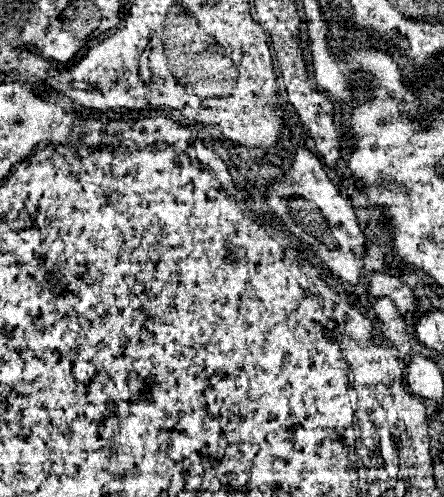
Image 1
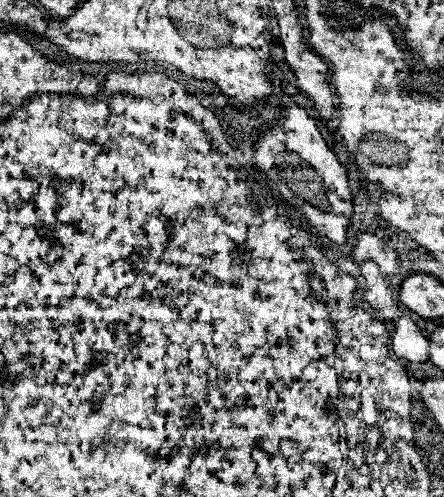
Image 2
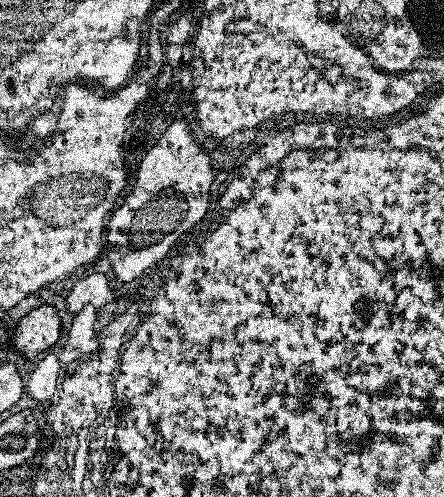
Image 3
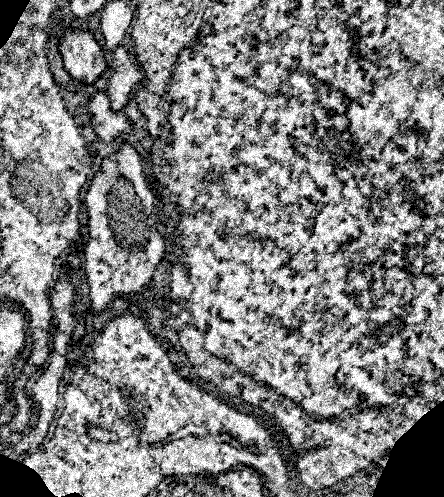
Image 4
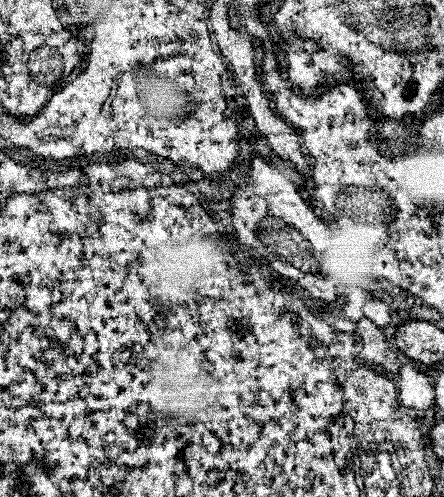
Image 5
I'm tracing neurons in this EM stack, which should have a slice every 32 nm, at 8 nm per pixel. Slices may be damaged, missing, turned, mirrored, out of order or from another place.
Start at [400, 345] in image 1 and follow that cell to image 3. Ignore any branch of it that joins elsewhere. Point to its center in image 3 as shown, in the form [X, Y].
[82, 341]

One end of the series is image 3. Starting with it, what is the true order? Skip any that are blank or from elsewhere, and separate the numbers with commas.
3, 4, 5, 2, 1

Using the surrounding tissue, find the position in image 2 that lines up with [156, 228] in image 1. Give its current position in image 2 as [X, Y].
[149, 183]

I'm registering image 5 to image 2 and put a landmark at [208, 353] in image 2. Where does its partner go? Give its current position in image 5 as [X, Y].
[220, 431]

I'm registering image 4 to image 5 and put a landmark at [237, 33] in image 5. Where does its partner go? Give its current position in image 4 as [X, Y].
[34, 407]

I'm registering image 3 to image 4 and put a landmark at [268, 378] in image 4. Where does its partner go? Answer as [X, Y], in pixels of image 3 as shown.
[359, 159]

